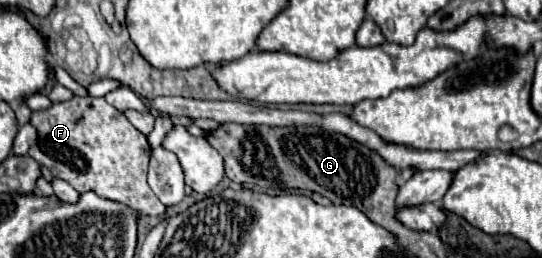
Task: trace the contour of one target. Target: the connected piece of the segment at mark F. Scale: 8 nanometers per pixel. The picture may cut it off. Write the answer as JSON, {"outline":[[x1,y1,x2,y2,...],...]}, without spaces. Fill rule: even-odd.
{"outline":[[72,97,64,103,54,103,46,111,34,111,30,123,38,129,38,141,30,147,30,157,64,179,76,191,94,191,96,195,124,203,138,211,140,217,164,215,168,209,152,195,146,183,150,145,116,107,104,97]]}

